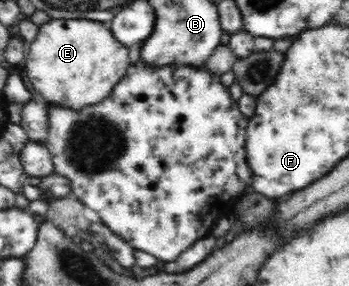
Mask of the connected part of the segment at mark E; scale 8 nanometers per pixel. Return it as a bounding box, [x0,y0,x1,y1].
[24,19,131,111]

